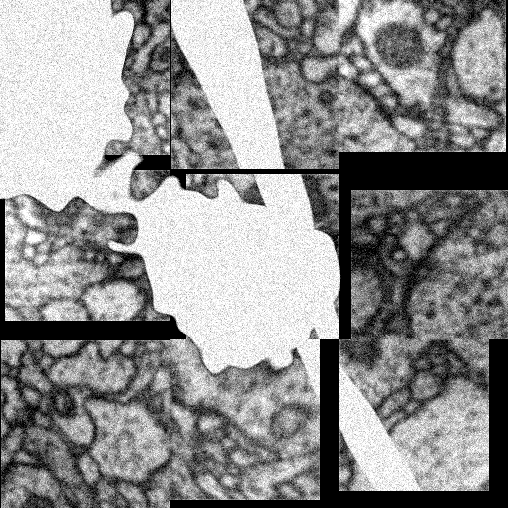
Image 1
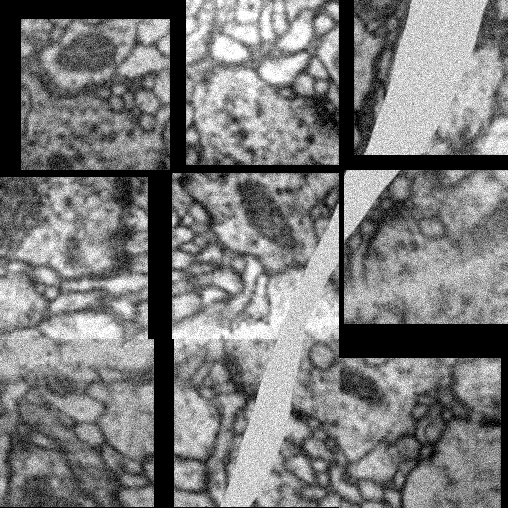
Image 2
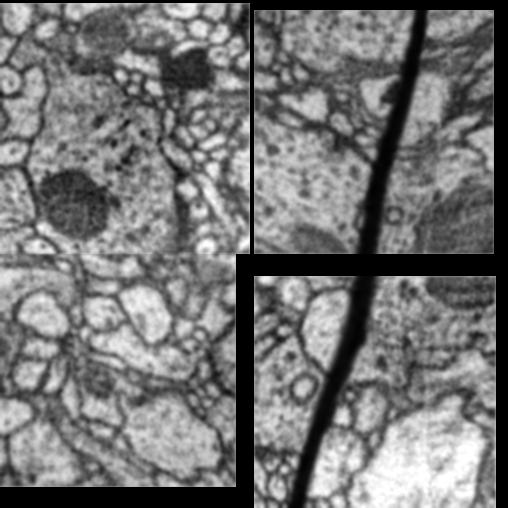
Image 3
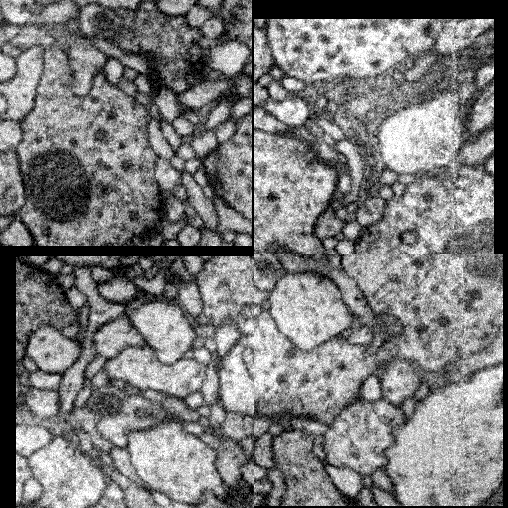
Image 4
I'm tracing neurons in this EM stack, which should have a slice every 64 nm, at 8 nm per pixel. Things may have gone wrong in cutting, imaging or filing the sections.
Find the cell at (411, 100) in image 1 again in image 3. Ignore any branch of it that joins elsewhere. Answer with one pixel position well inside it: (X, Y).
(381, 95)

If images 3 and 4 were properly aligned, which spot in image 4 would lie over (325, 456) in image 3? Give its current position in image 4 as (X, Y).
(364, 428)

